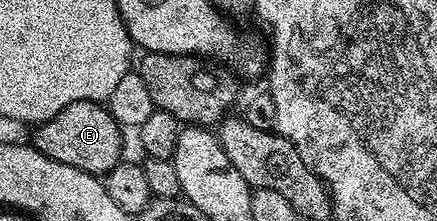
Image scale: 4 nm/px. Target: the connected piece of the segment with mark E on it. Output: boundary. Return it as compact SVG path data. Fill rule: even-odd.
M74 101L74 105L66 105L66 109L54 113L54 117L50 117L50 121L39 124L33 131L36 132L32 135L31 146L35 151L42 153L45 159L58 161L61 167L74 168L77 173L103 177L108 174L110 169L114 169L114 165L122 162L123 155L120 155L124 151L124 139L120 136L122 128L119 123L114 121L114 117L108 112L104 103Z

